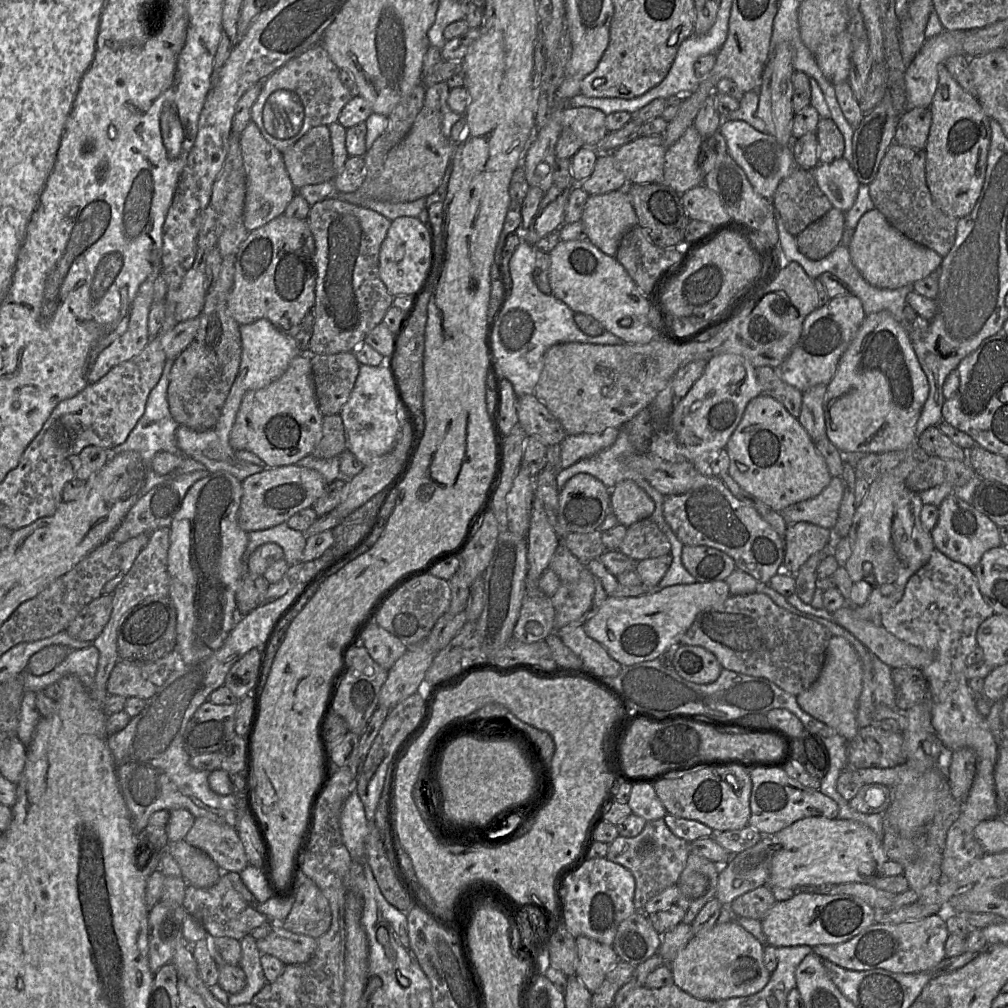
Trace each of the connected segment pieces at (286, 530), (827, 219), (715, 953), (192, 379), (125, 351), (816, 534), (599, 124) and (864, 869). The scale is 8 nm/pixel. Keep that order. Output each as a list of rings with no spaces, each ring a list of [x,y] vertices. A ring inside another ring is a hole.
[[[283,522],[268,529],[248,532],[248,544],[243,554],[246,570],[250,555],[257,547],[268,542],[274,542],[282,547],[284,559],[289,565],[303,561],[303,550],[306,545],[303,532],[292,529]]]
[[[832,207],[796,236],[798,250],[811,260],[820,260],[839,244],[844,232],[845,212]]]
[[[736,921],[717,923],[694,935],[669,963],[674,984],[700,1000],[723,1001],[755,994],[771,977],[763,962],[764,946]]]
[[[236,255],[222,257],[218,279],[211,283],[199,315],[199,329],[190,345],[174,360],[170,372],[168,404],[172,418],[195,431],[212,429],[237,377],[242,355],[239,324],[228,311],[228,296],[233,287]]]
[[[161,265],[155,266],[139,286],[131,303],[126,331],[99,354],[89,374],[89,383],[98,382],[115,366],[138,356],[151,341],[148,316],[153,304],[154,282],[160,274]]]
[[[797,522],[787,526],[785,534],[785,555],[782,569],[794,576],[800,567],[815,553],[825,549],[833,549],[833,533],[831,529],[823,528],[809,522]]]
[[[565,107],[561,112],[562,130],[571,130],[582,141],[583,147],[597,148],[608,133],[606,115],[593,107]]]
[[[812,816],[800,819],[774,835],[778,850],[772,857],[770,876],[764,885],[769,888],[870,884],[884,876],[882,868],[888,858],[882,841],[870,828],[857,821]]]

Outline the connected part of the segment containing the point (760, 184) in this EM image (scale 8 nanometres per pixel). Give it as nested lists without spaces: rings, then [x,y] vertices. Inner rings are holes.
[[[723,120],[719,131],[725,138],[728,154],[744,170],[755,192],[767,199],[772,199],[779,183],[798,167],[791,146],[781,145],[773,136],[757,131],[744,121]]]

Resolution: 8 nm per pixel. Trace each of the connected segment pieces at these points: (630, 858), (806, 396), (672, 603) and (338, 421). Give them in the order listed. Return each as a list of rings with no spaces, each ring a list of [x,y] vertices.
[[[664,819],[646,821],[639,835],[633,838],[618,836],[609,844],[606,859],[628,869],[635,880],[633,904],[643,911],[648,900],[675,885],[686,865],[689,843],[675,836]]]
[[[818,384],[802,393],[800,424],[815,442],[826,437],[823,401],[827,392],[826,384]]]
[[[725,580],[695,582],[665,587],[637,597],[607,597],[603,604],[584,622],[585,633],[600,643],[621,666],[631,666],[656,659],[680,640],[704,609],[721,603],[730,596]]]
[[[323,415],[321,438],[311,454],[317,458],[331,458],[345,450],[345,429],[341,416]]]

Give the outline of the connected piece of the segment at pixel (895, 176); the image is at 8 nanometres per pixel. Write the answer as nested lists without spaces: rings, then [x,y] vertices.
[[[893,143],[869,185],[875,206],[888,223],[910,240],[945,257],[954,245],[958,219],[943,213],[934,203],[926,183],[926,152]]]

